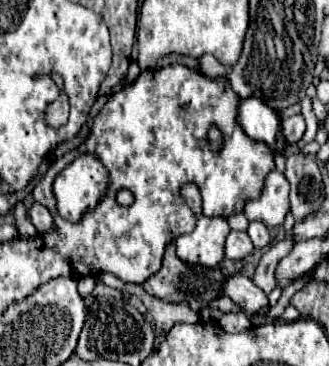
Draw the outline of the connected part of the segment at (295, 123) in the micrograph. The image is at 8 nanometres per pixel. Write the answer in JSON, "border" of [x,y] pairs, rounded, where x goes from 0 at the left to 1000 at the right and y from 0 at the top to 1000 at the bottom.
{"border":[[[903,311],[903,317],[860,322],[854,328],[854,361],[860,361],[860,372],[866,372],[866,383],[878,393],[909,388],[915,372],[921,372],[921,361],[927,361],[927,328],[921,328],[921,317]]]}

